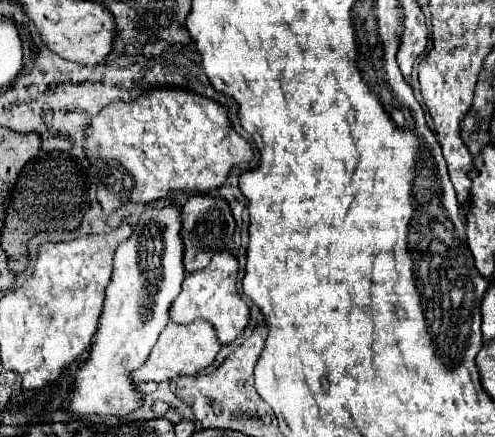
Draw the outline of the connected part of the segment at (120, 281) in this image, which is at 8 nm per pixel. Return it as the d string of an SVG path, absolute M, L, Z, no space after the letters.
M147 205L139 223L133 227L131 237L119 243L113 279L107 287L95 341L75 373L75 391L71 395L69 409L77 417L87 413L125 417L129 411L139 407L141 395L135 391L127 373L147 359L147 353L155 345L159 333L169 323L167 309L181 293L181 283L187 275L183 265L181 229L179 205Z

